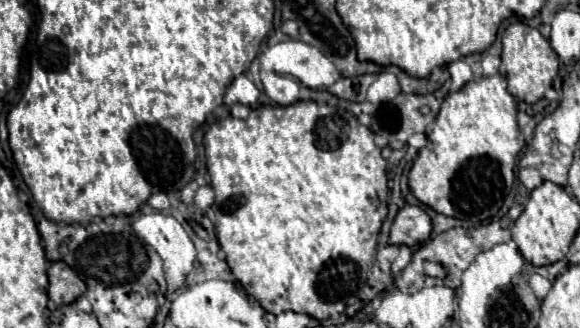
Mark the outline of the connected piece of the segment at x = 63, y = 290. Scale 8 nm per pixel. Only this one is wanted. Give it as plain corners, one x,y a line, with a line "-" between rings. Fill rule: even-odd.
62,260
52,262
48,270
48,296
54,304
72,304
86,292
86,284

